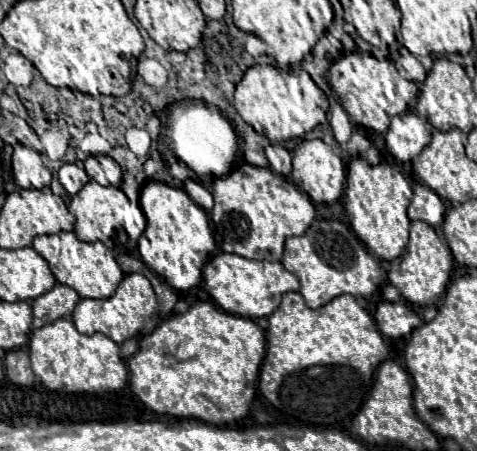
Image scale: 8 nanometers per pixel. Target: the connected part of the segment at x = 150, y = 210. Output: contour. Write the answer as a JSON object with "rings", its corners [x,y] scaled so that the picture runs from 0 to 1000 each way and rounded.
{"rings":[[[310,401],[302,410],[294,428],[294,459],[306,477],[306,508],[289,534],[298,579],[373,645],[411,636],[423,614],[423,592],[451,557],[436,472],[411,455],[386,419],[352,415],[335,401]]]}

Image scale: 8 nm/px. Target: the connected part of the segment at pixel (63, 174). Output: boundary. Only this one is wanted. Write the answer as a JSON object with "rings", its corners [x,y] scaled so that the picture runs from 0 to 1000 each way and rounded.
{"rings":[[[134,361],[122,379],[122,397],[147,432],[159,432],[189,401],[180,379],[168,366],[155,366],[155,361]]]}

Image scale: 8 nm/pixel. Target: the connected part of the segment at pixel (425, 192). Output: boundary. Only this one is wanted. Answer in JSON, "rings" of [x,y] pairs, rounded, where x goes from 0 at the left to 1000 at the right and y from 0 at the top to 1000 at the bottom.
{"rings":[[[864,406],[868,437],[855,459],[860,490],[889,490],[897,499],[927,499],[931,486],[931,450],[927,441],[893,410]]]}

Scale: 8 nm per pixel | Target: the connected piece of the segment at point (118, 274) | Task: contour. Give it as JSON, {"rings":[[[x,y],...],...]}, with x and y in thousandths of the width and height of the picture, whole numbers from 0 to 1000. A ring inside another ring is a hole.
{"rings":[[[126,512],[126,517],[113,517],[113,521],[84,521],[84,525],[71,530],[67,548],[101,579],[113,614],[130,632],[151,636],[168,659],[226,663],[231,654],[239,654],[247,627],[260,614],[260,605],[247,592],[235,557],[218,539],[164,534],[164,525],[151,512]]]}

